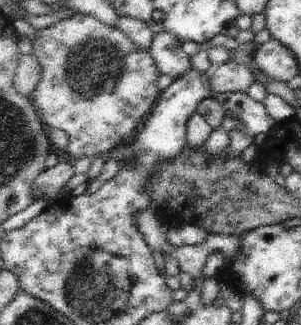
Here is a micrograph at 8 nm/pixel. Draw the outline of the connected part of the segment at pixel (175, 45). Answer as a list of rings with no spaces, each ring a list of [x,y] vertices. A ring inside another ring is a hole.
[[[163,32],[155,36],[151,50],[163,73],[173,77],[173,81],[186,76],[193,68],[191,57],[182,52],[183,42],[176,33]]]

